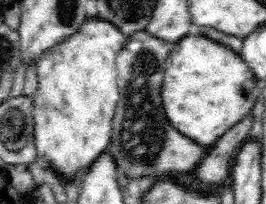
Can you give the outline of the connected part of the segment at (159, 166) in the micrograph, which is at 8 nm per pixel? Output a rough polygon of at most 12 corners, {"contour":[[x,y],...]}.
{"contour":[[146,29],[116,60],[108,157],[125,180],[174,178],[206,149],[168,126],[173,43]]}

